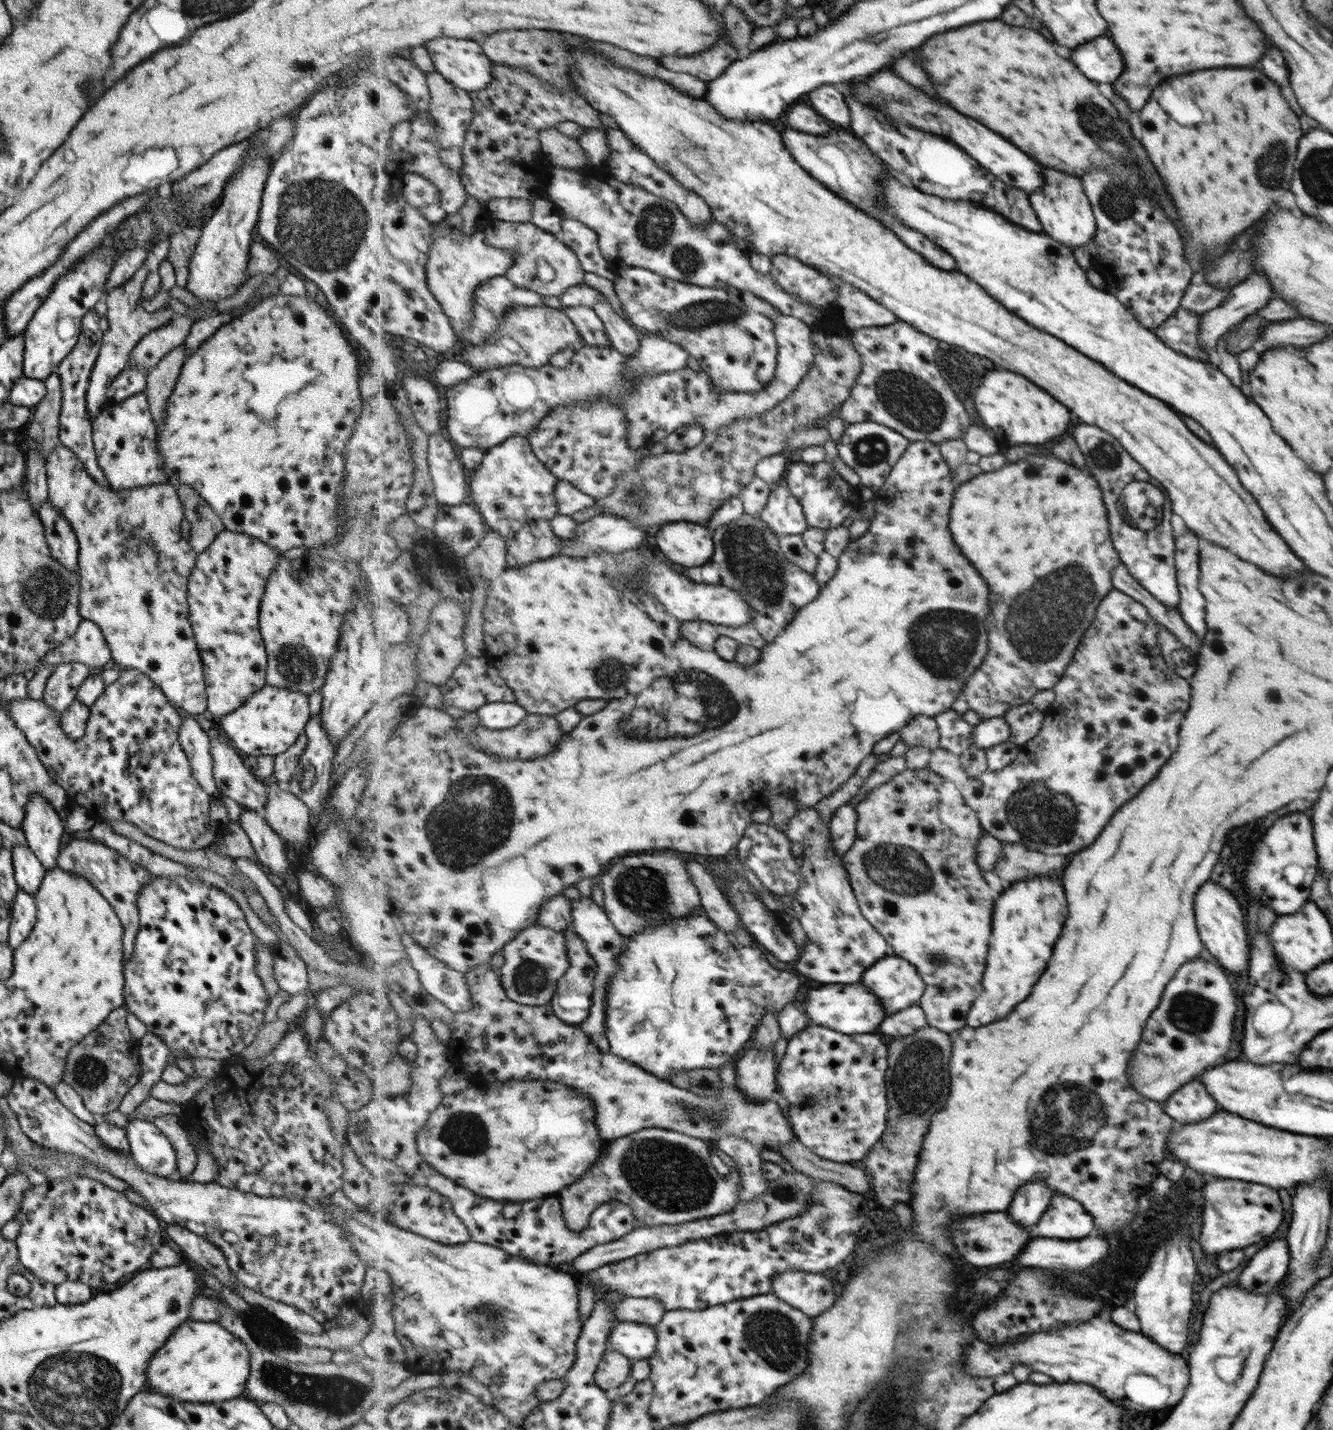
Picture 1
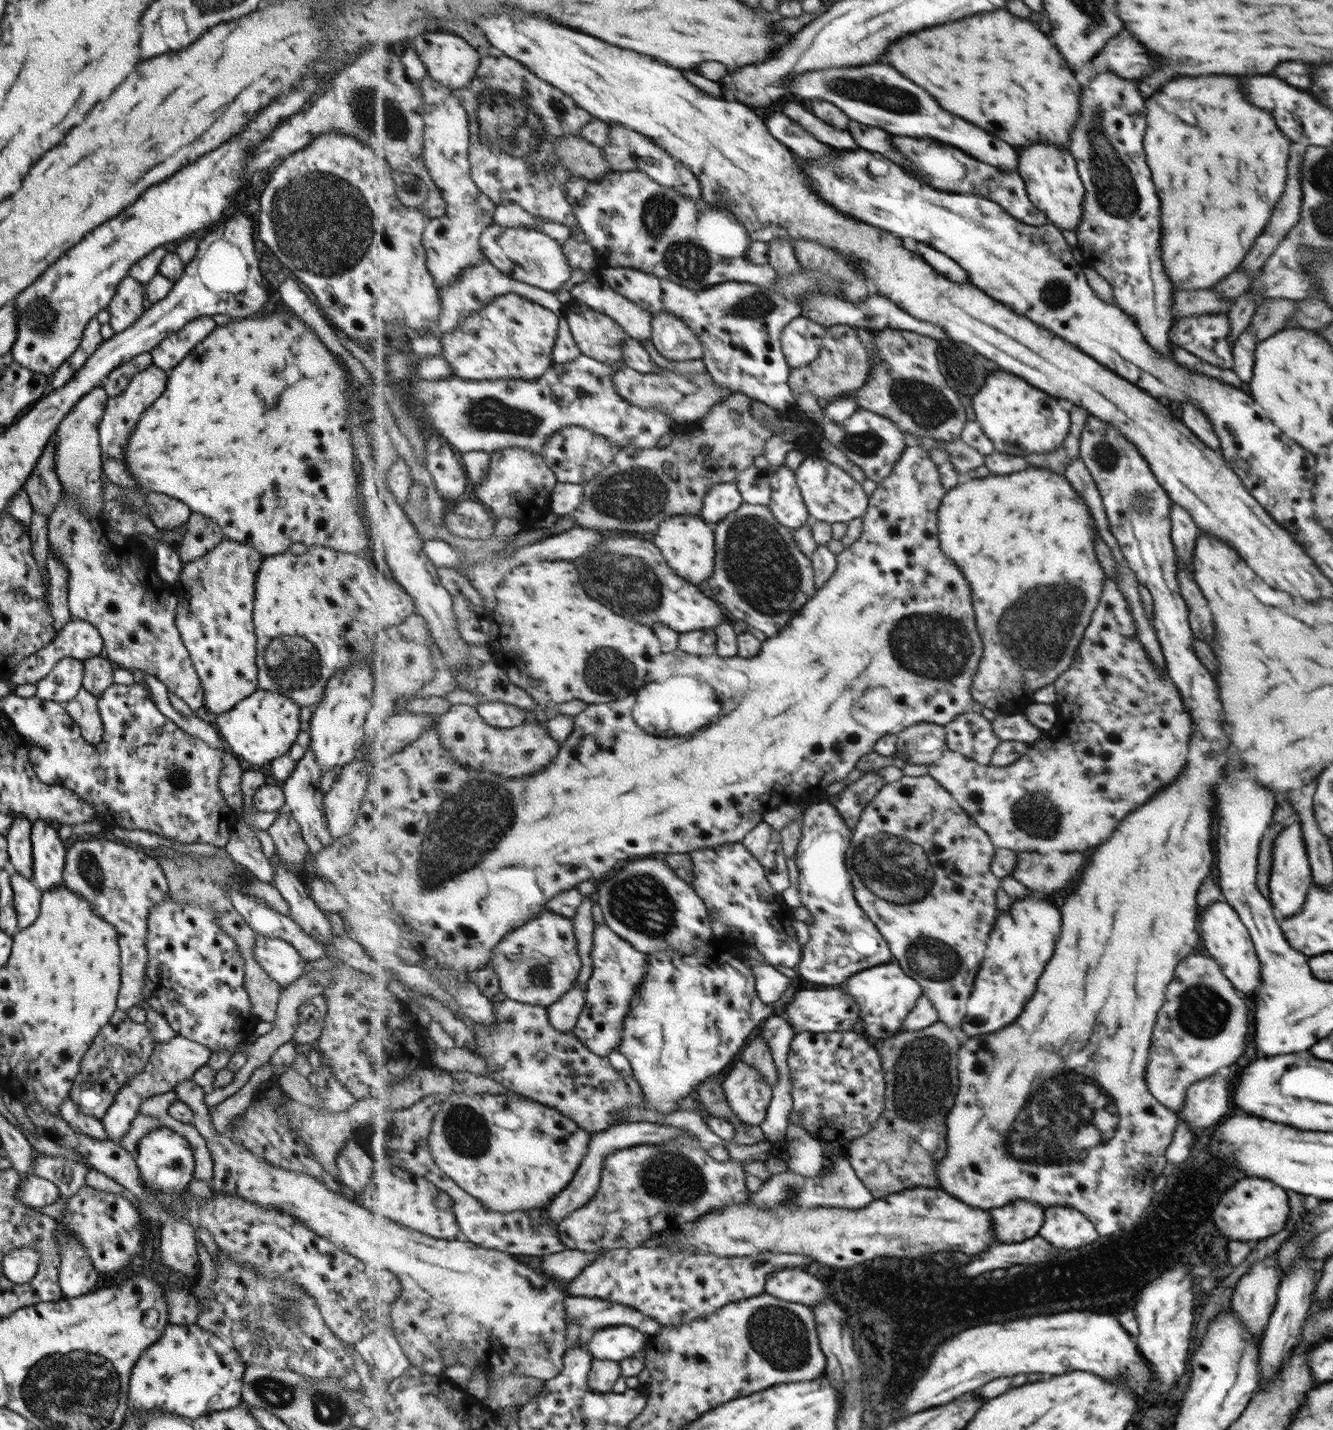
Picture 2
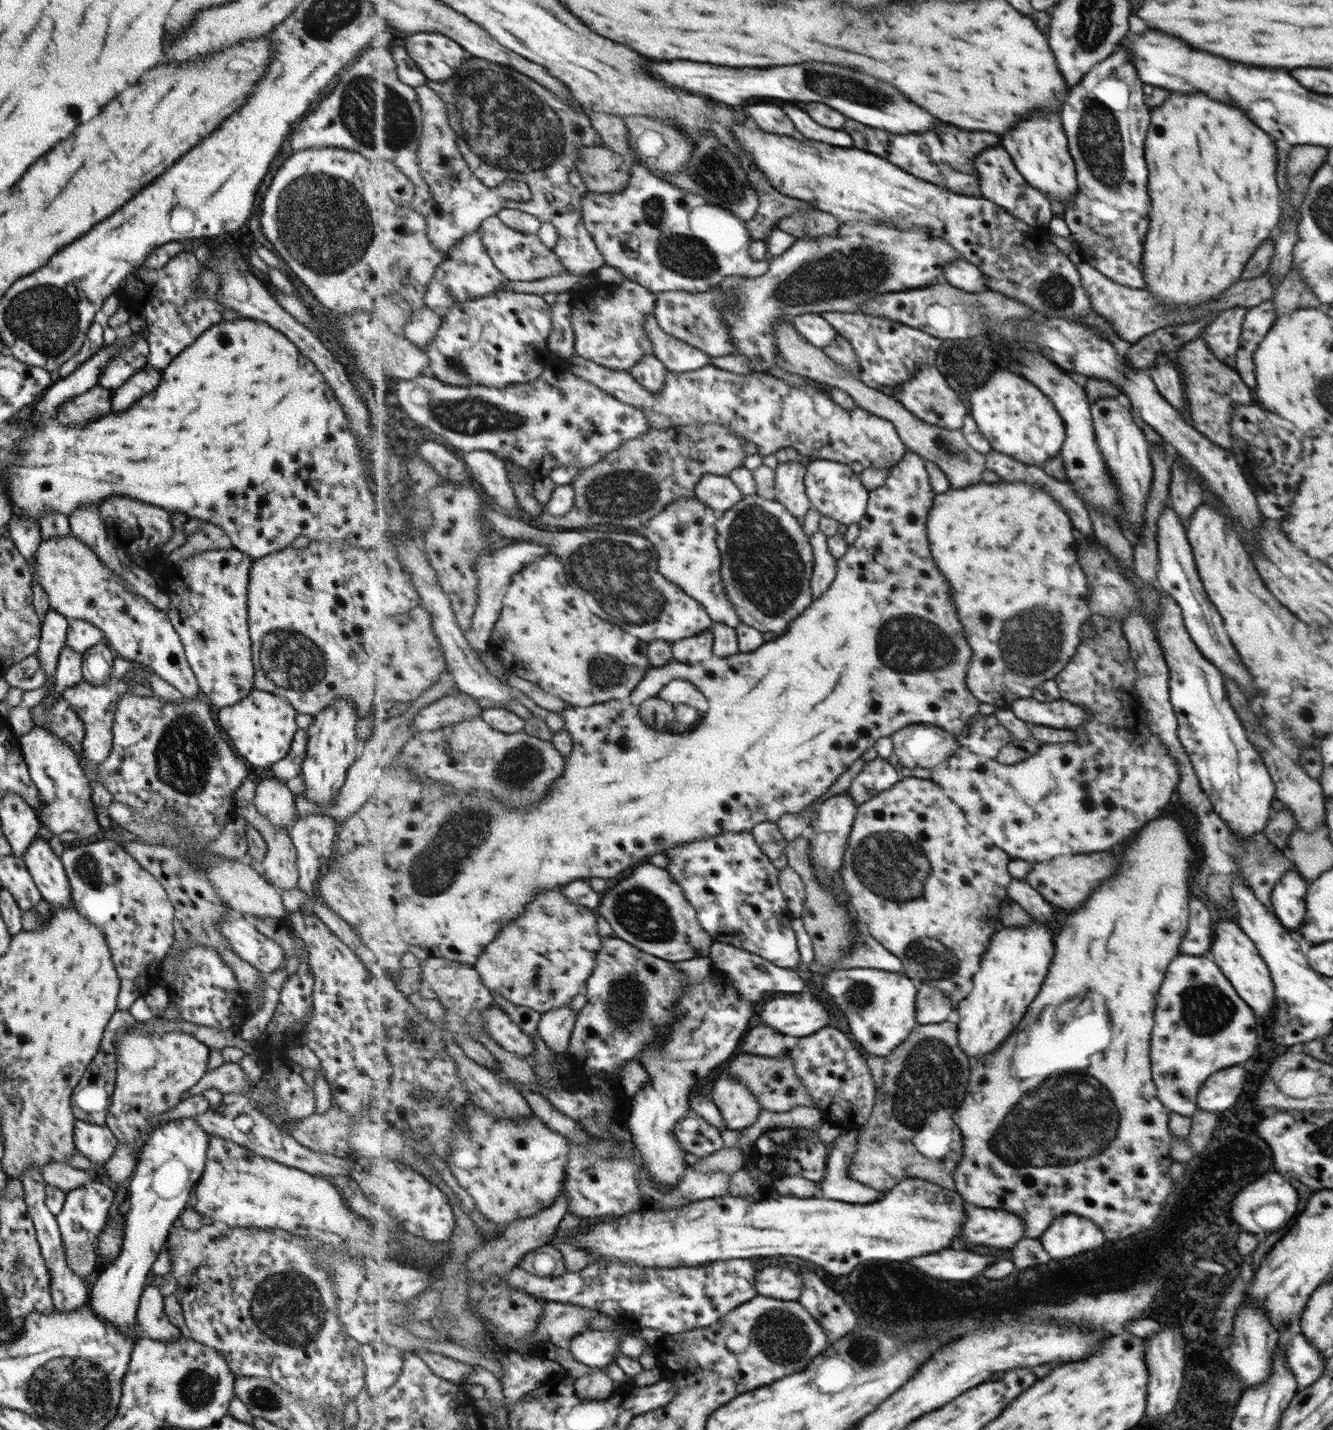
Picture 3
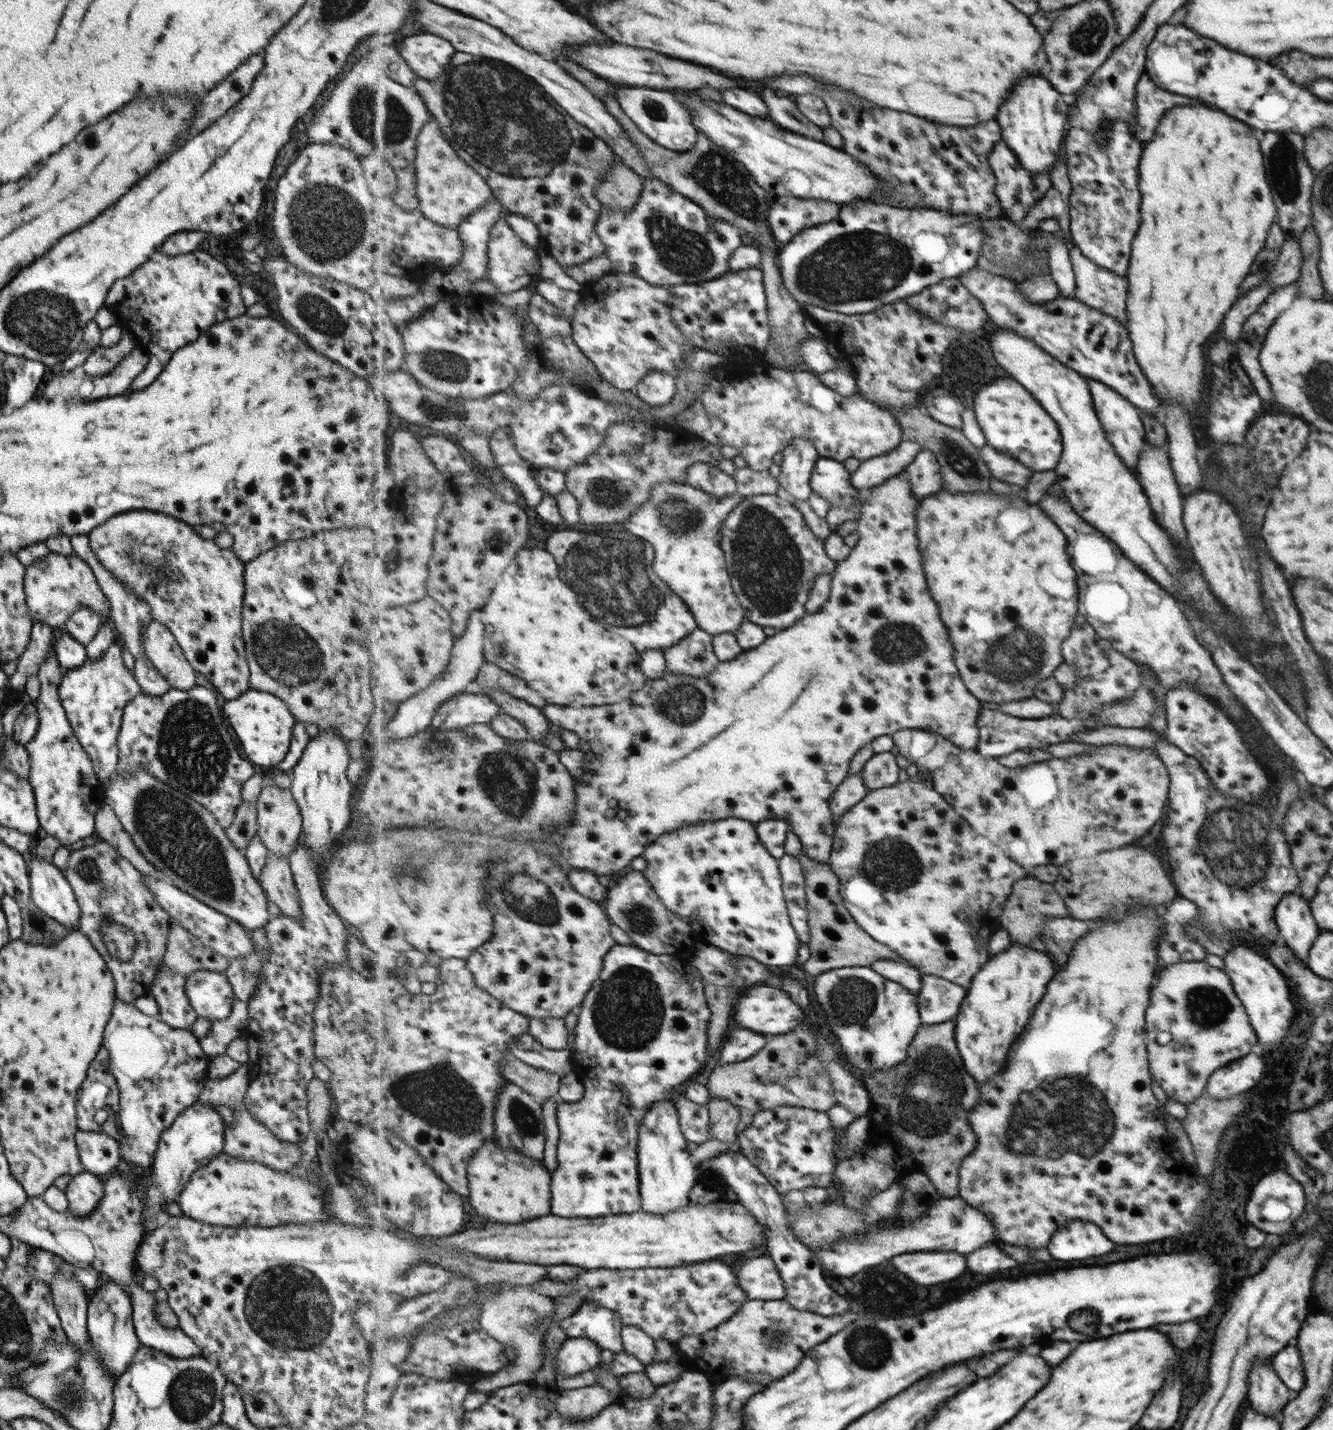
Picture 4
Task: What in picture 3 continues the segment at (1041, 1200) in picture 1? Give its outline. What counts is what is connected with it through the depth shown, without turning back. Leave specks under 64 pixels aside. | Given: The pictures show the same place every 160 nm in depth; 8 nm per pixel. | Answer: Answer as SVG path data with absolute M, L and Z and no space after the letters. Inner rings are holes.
M966 1203L967 1220L961 1242L969 1246L985 1244L987 1247L1011 1249L1026 1238L1026 1222L1018 1214L1003 1209L988 1209Z

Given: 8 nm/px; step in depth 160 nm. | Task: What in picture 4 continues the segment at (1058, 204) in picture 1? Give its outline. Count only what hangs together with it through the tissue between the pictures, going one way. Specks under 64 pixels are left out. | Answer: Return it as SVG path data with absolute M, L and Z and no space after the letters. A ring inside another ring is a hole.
M1039 76L1023 80L1013 96L1003 104L1003 110L999 112L1002 140L1015 151L1027 170L1050 174L1049 170L1054 168L1058 160L1059 142L1065 130L1065 112L1067 104L1061 100L1061 94L1057 94L1051 83Z

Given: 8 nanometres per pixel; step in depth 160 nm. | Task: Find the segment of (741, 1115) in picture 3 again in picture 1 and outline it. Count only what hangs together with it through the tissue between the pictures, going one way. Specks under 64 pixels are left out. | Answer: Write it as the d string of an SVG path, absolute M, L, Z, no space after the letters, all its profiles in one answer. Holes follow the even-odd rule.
M749 1047L738 1061L737 1086L755 1102L776 1098L777 1066L775 1050Z

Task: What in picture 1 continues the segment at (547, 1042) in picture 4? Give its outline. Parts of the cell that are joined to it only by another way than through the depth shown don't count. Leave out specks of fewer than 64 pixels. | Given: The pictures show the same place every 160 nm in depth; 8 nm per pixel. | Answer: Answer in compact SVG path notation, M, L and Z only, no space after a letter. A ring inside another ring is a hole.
M573 926L567 928L564 933L569 946L571 966L565 973L565 976L558 982L558 989L555 991L551 1004L554 1006L554 1013L561 1020L572 1025L581 1025L591 1014L596 989L595 979L599 972L599 965L586 947L586 942L574 931Z

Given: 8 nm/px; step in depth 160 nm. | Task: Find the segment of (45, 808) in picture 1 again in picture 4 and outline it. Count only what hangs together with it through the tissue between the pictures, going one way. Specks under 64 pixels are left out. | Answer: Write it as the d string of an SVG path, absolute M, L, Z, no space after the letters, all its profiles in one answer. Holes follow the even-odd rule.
M26 856L28 865L29 901L41 912L62 924L65 931L78 930L79 908L72 888L52 862Z

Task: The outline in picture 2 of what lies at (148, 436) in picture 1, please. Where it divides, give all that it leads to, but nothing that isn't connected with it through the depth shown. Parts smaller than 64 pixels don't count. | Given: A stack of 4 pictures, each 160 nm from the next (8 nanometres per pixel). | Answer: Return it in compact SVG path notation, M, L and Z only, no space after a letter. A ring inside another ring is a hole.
M148 366L145 370L139 371L129 381L127 388L121 394L117 394L105 401L103 415L98 423L98 445L100 448L101 468L104 475L118 487L138 488L138 482L132 477L130 470L123 462L124 448L129 434L135 429L139 417L143 411L163 392L165 388L167 372L156 366Z

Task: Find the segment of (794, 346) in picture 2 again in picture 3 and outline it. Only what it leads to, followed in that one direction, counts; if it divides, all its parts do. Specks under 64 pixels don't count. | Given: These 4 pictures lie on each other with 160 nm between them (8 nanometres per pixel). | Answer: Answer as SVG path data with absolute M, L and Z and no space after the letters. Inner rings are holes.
M808 313L795 317L795 328L811 345L825 349L837 338L837 329L819 313Z

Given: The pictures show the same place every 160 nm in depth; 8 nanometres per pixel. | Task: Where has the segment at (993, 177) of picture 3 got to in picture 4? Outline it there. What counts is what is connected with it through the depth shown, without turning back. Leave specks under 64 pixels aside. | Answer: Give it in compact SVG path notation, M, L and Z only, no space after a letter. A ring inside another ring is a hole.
M1002 140L990 152L990 165L993 166L998 178L997 195L1002 203L1005 217L1018 225L1027 218L1029 211L1039 202L1040 198L1051 188L1049 173L1035 173L1026 169L1018 159L1018 155Z

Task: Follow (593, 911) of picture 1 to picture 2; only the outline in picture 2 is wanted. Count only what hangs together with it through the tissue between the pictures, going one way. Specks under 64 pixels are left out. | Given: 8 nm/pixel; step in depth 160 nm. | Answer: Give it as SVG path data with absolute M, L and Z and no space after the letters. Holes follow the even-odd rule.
M607 923L595 924L590 956L593 971L586 990L587 1004L573 1031L594 1054L606 1057L622 1045L626 1018L630 1016L634 998L646 980L650 961L649 955L637 950L622 935L611 930Z

